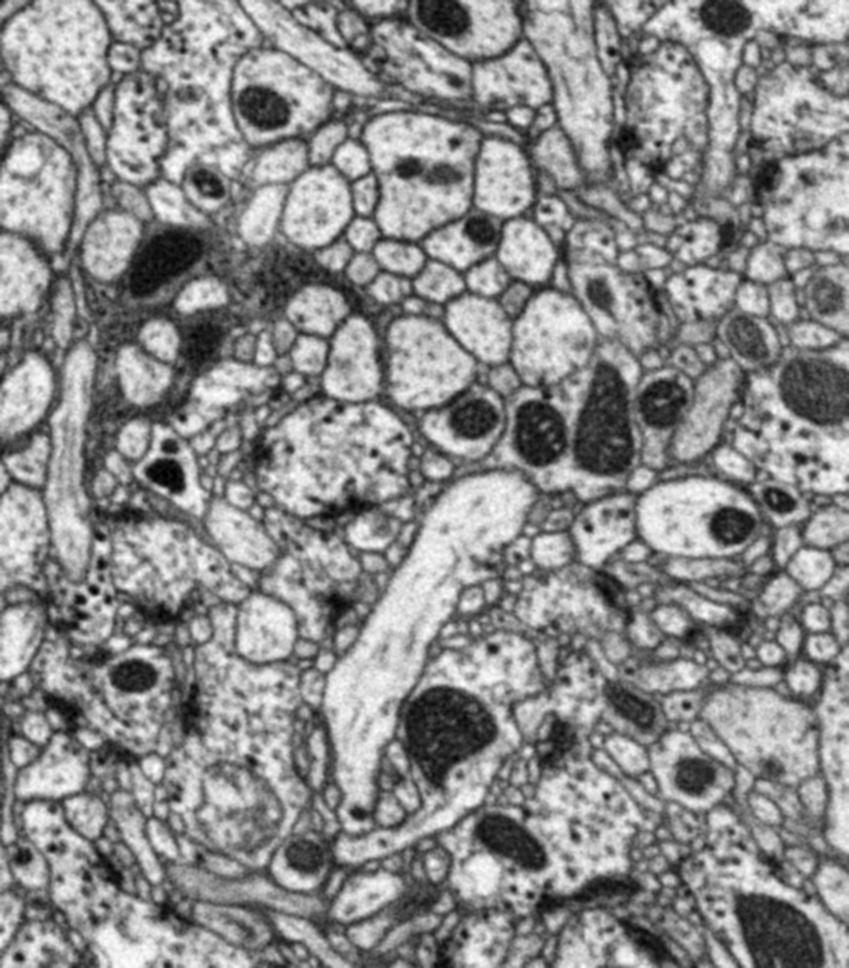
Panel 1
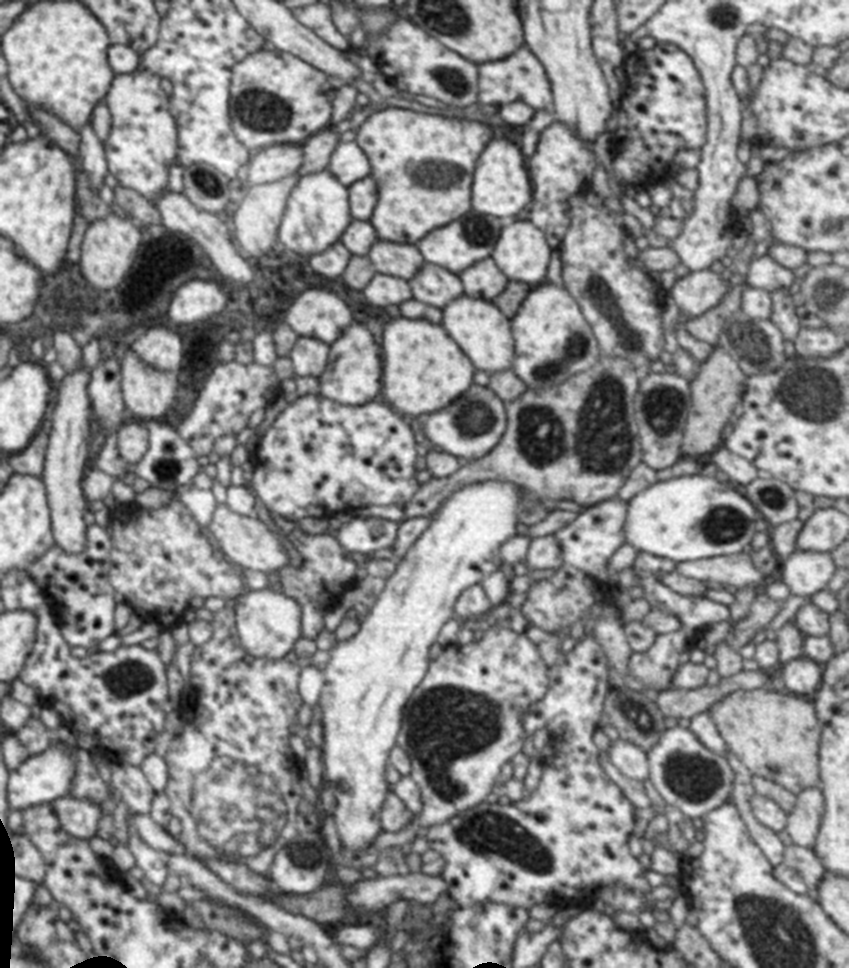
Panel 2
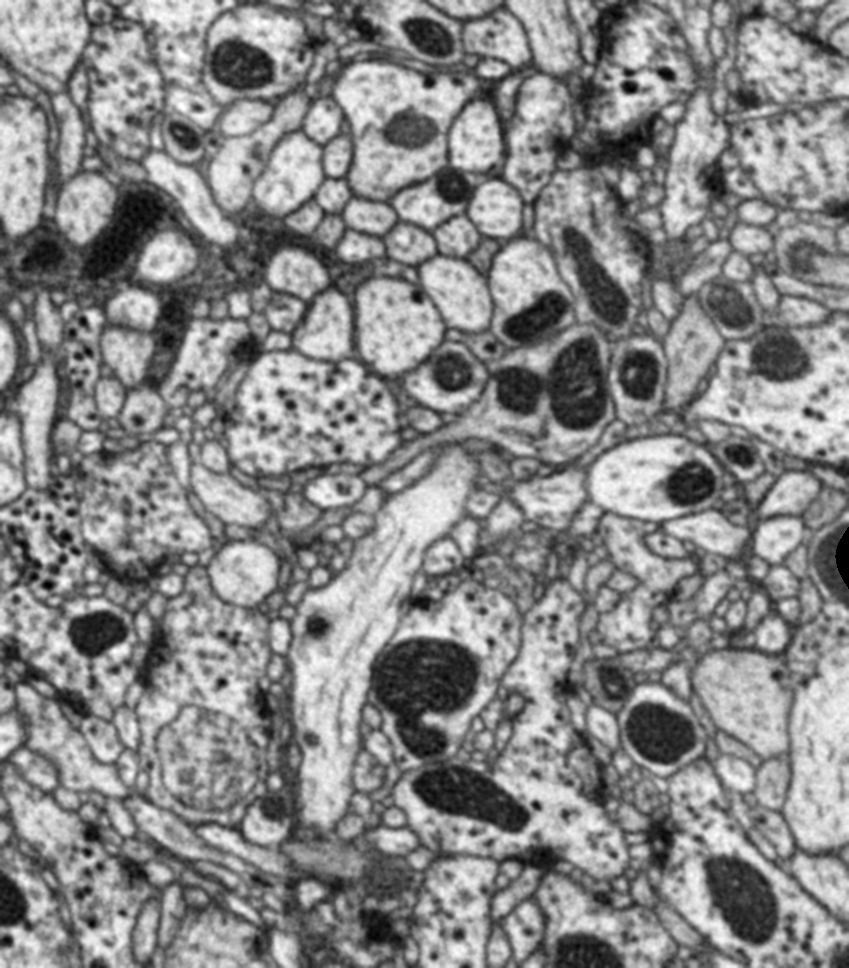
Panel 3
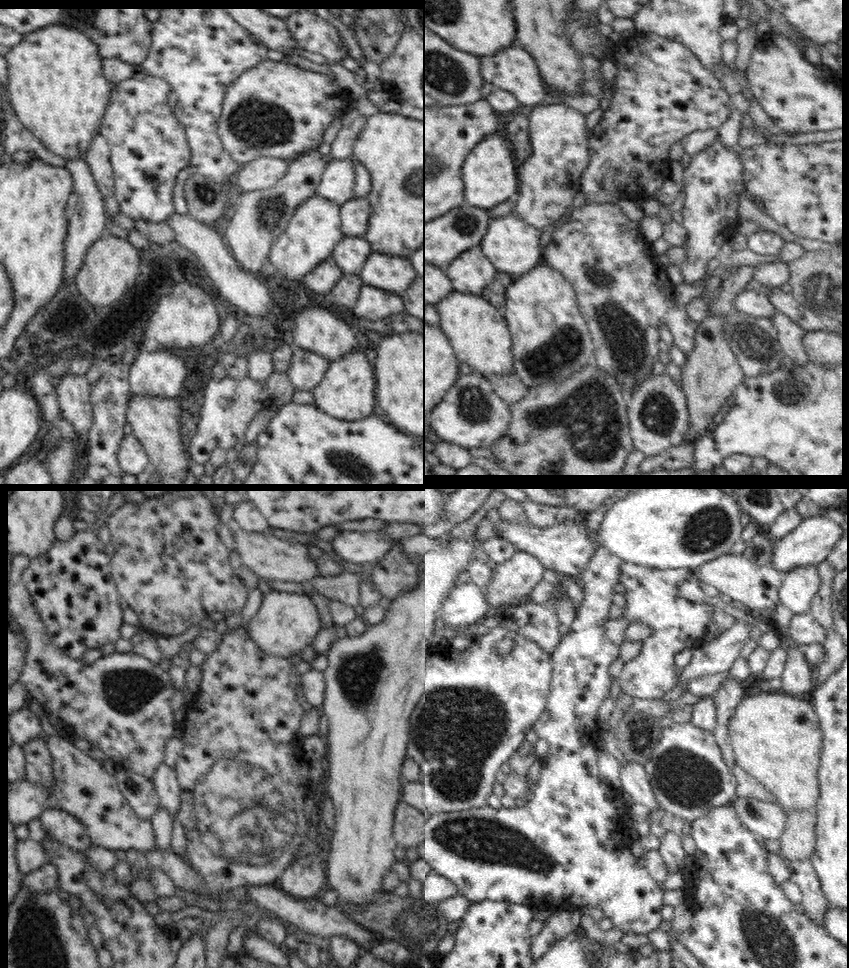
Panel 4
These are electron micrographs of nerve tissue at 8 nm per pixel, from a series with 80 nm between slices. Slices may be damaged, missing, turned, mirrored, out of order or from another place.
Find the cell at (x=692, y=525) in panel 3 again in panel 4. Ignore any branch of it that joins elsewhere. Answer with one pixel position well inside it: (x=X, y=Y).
(x=758, y=586)

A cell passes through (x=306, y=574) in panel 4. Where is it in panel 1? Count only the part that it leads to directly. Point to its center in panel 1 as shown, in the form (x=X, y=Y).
(x=237, y=536)

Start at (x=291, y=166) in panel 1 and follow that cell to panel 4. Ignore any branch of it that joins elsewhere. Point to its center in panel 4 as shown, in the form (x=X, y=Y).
(x=262, y=174)

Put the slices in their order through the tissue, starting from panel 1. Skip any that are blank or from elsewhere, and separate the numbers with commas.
1, 2, 3, 4

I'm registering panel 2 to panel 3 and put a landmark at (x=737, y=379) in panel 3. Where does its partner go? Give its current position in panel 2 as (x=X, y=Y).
(x=762, y=420)

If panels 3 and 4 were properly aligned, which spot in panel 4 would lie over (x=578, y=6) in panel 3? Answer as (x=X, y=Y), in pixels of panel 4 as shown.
(x=591, y=39)

